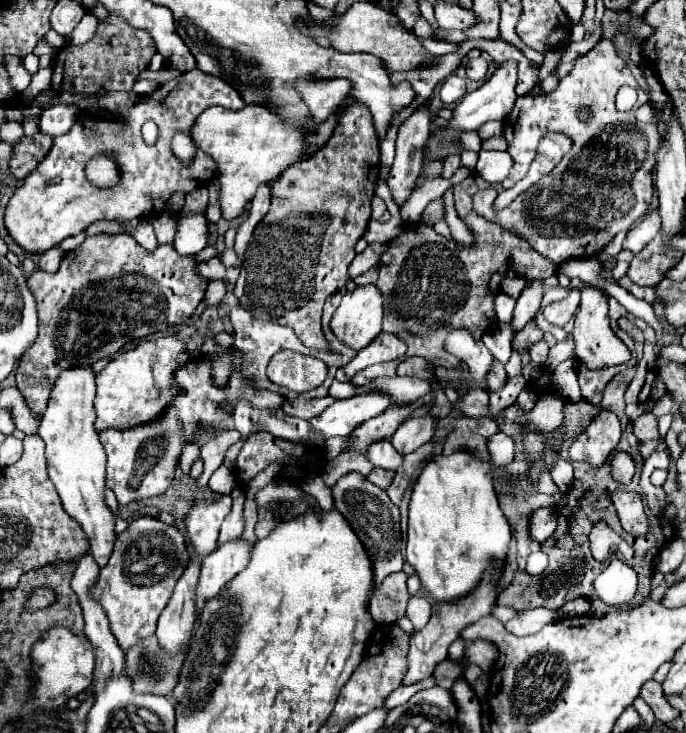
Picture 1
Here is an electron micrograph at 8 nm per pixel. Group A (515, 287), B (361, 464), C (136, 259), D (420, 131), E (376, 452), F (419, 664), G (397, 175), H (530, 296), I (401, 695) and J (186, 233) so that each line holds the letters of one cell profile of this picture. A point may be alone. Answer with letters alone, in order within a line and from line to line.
A
B
C
D G
E
F
H
I
J

